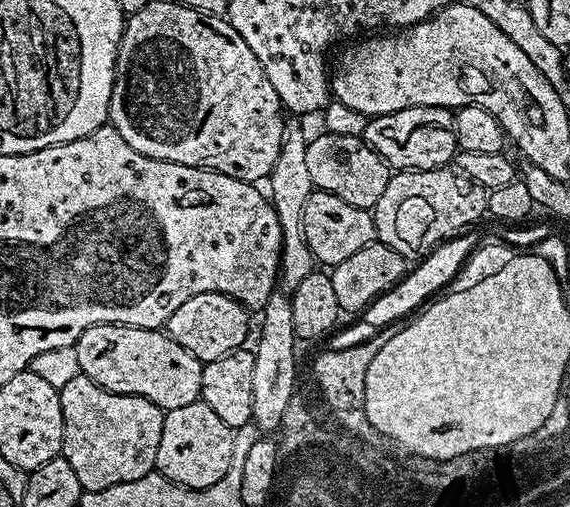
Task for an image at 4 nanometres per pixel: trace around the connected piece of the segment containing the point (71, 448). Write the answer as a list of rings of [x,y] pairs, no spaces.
[[[83,374],[73,377],[58,392],[63,418],[61,458],[73,465],[73,473],[77,473],[84,491],[109,489],[155,471],[165,413],[153,401],[107,391]]]

